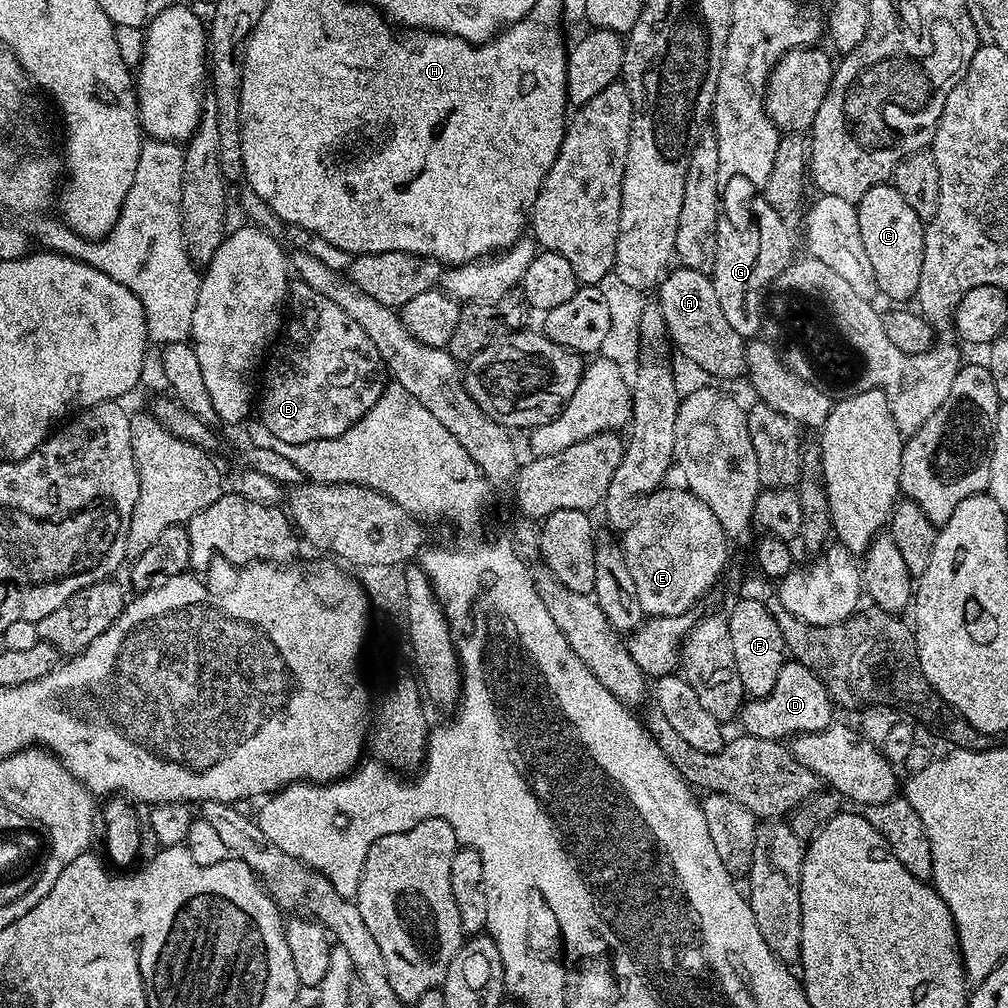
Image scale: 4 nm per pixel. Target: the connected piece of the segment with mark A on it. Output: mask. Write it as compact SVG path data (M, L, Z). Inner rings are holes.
M676 266L665 275L658 285L660 301L658 307L660 313L664 315L664 321L668 326L668 337L671 343L689 360L692 364L697 364L704 372L709 372L712 376L717 376L720 380L732 380L735 376L743 377L746 372L746 340L730 326L722 306L718 306L718 294L714 294L714 286L709 273L690 270L683 266Z

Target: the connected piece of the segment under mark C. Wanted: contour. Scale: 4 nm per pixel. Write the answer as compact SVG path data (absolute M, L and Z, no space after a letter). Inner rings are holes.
M890 182L875 184L856 204L858 230L862 234L862 246L870 257L874 270L876 291L892 302L908 302L915 297L918 282L922 278L922 250L924 249L925 221L914 214L906 198Z

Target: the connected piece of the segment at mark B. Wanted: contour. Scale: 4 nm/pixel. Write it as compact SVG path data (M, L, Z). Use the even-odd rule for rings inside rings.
M298 278L290 284L290 312L291 308L292 317L286 320L288 337L281 342L276 353L271 353L272 361L262 372L262 383L258 388L259 423L264 424L274 438L282 438L282 442L291 444L338 438L354 427L384 395L386 369L378 354L378 346L370 342L366 330L362 330L342 306L334 306L330 298L322 298L318 290L310 290L310 286Z

